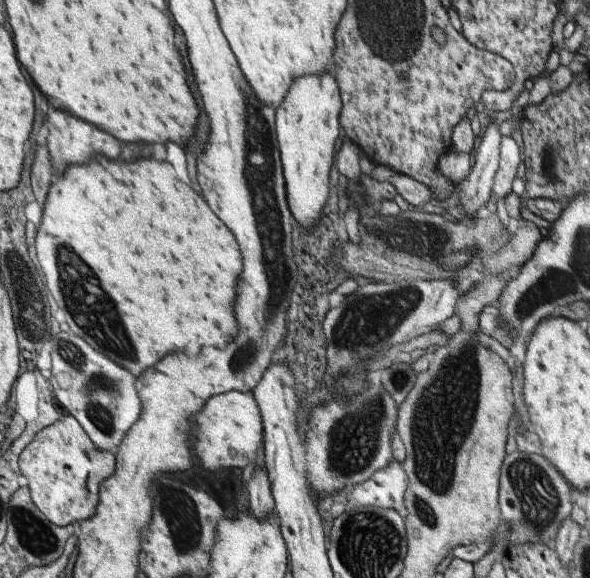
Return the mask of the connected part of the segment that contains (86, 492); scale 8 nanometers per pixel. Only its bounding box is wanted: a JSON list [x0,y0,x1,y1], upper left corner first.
[19,416,114,526]

